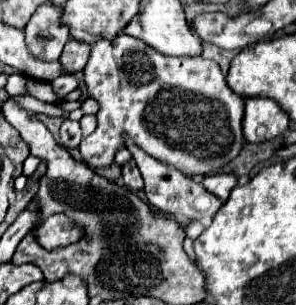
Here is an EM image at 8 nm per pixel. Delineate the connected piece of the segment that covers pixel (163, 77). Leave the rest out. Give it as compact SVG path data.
M121 32L115 40L99 40L93 46L91 58L83 70L83 82L87 86L89 98L99 102L99 112L95 114L97 128L79 144L83 162L93 170L111 166L115 152L125 148L127 138L131 138L153 158L165 162L167 166L175 166L187 176L219 172L243 150L243 98L229 90L225 76L215 60L205 60L201 56L169 58L155 52L145 42Z

